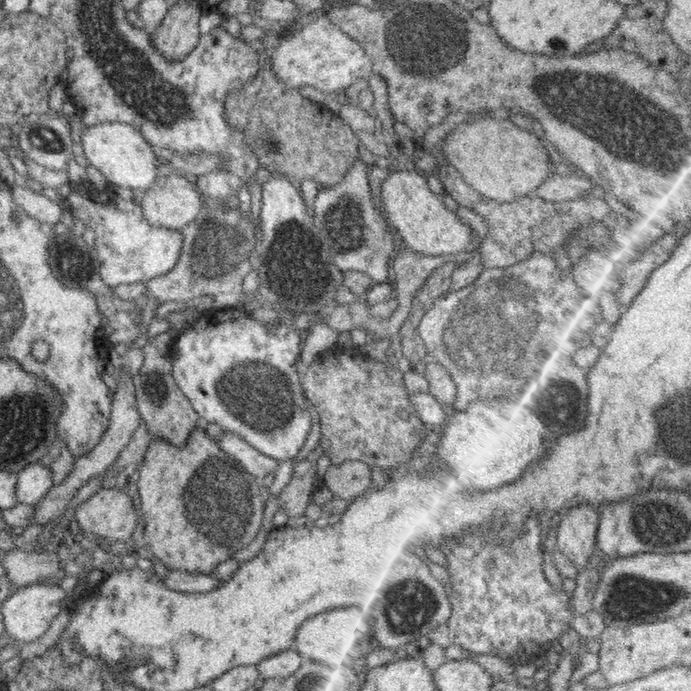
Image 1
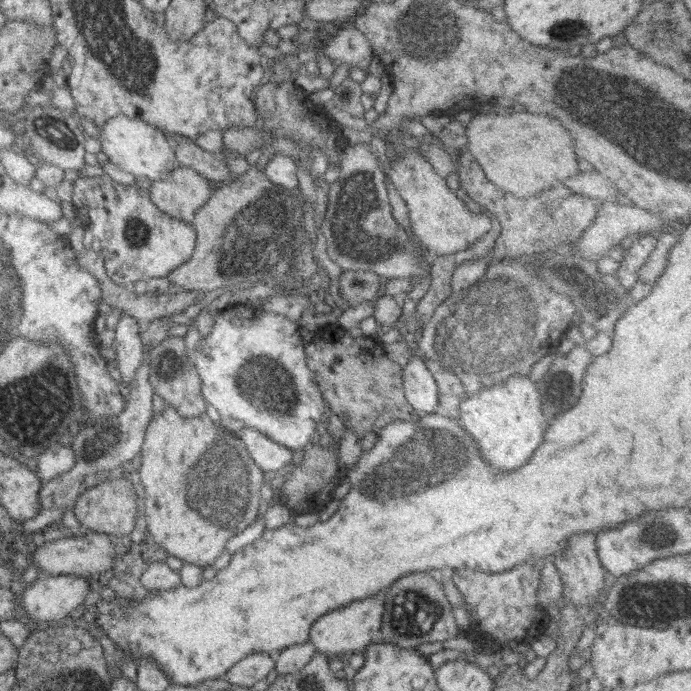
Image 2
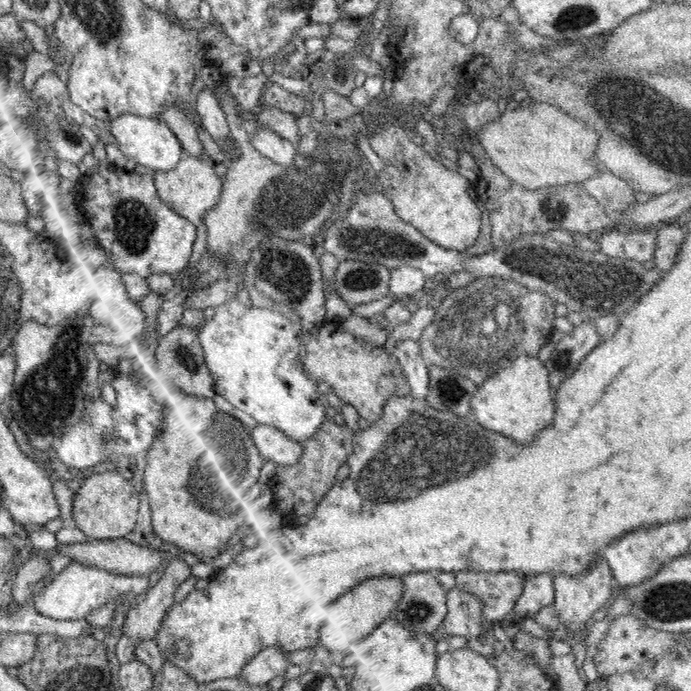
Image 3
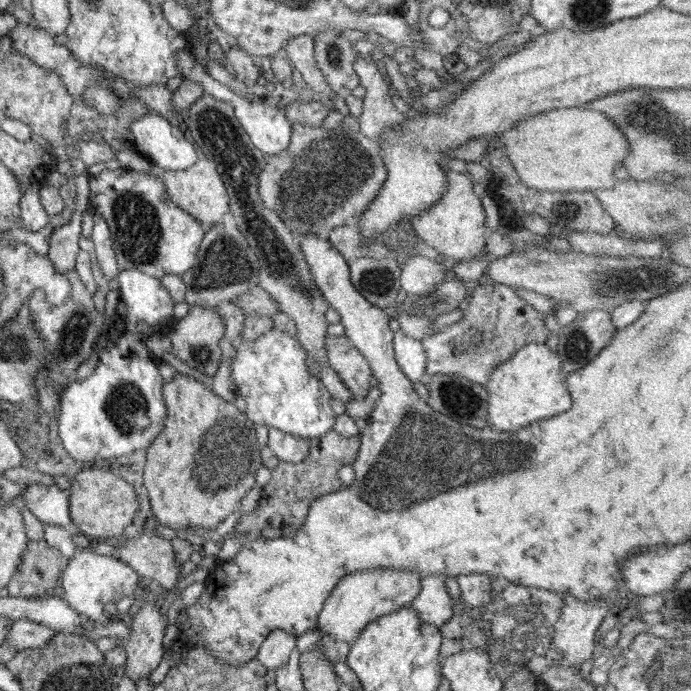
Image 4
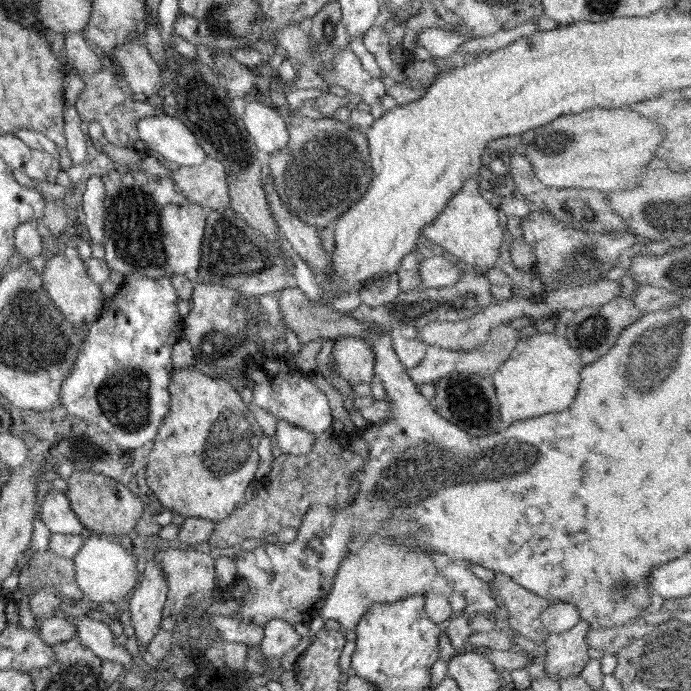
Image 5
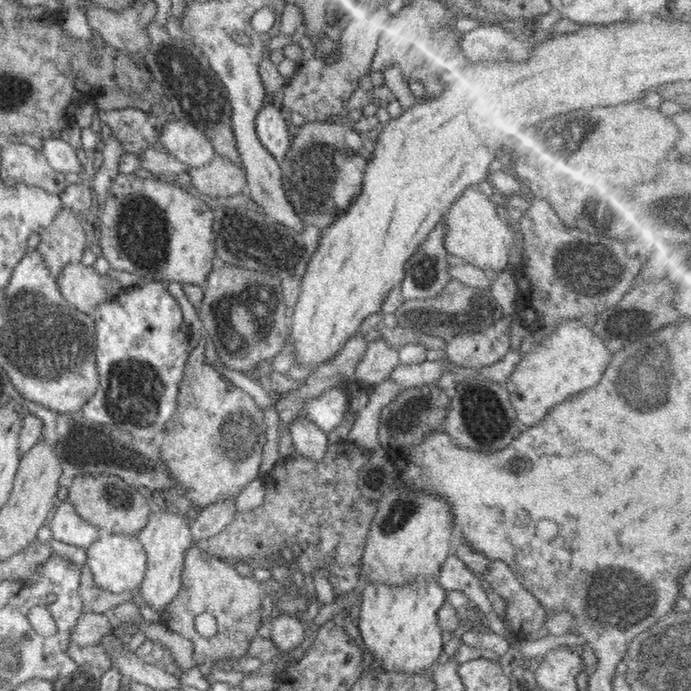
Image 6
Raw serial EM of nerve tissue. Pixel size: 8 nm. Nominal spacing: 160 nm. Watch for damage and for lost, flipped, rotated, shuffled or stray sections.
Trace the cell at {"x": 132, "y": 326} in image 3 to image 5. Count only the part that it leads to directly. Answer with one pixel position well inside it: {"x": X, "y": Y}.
{"x": 94, "y": 192}

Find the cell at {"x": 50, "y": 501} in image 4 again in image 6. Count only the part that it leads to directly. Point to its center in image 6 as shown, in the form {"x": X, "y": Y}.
{"x": 66, "y": 527}

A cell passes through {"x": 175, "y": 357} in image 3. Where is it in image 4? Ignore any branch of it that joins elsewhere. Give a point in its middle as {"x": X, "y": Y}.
{"x": 196, "y": 339}

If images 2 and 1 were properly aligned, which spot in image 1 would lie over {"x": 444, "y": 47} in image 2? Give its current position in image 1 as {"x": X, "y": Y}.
{"x": 441, "y": 51}

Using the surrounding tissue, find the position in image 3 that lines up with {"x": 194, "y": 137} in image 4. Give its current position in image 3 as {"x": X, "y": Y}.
{"x": 191, "y": 133}

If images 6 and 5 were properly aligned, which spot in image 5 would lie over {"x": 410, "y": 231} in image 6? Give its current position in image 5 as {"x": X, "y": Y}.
{"x": 406, "y": 227}

